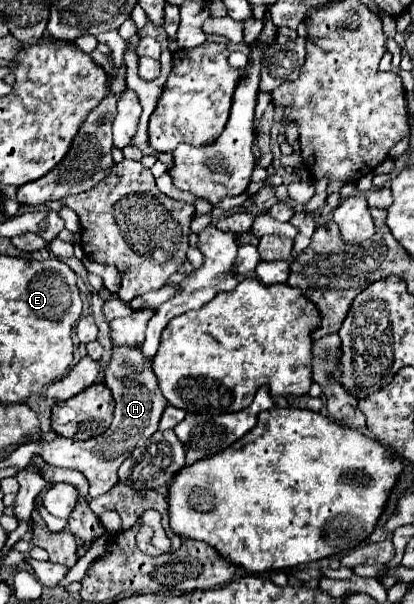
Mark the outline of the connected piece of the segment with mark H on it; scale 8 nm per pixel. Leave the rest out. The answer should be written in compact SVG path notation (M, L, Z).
M113 347L111 361L105 367L105 385L111 389L115 399L115 417L111 427L89 441L73 441L57 437L57 445L45 445L45 459L55 461L53 467L77 469L89 481L89 497L105 495L117 483L119 465L131 455L131 451L143 445L159 425L159 419L167 407L161 395L155 373L151 371L151 359L141 353L141 347Z

